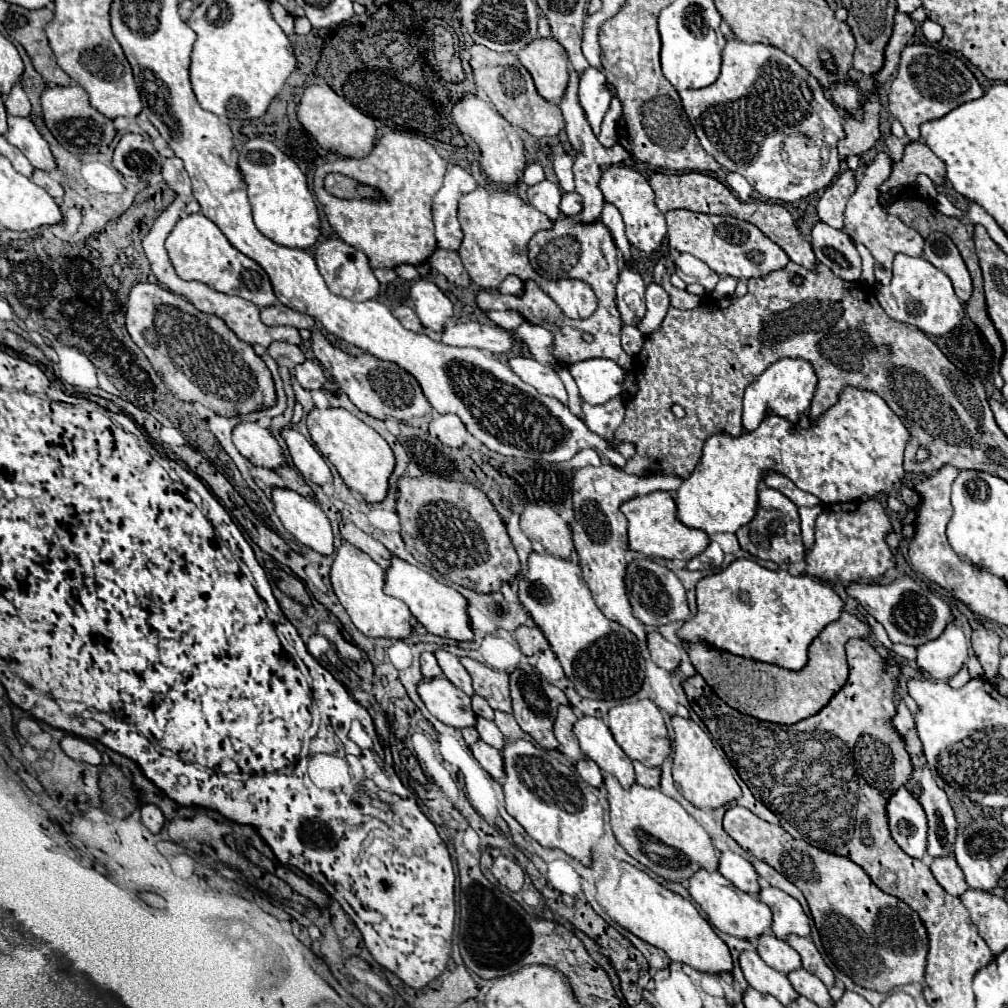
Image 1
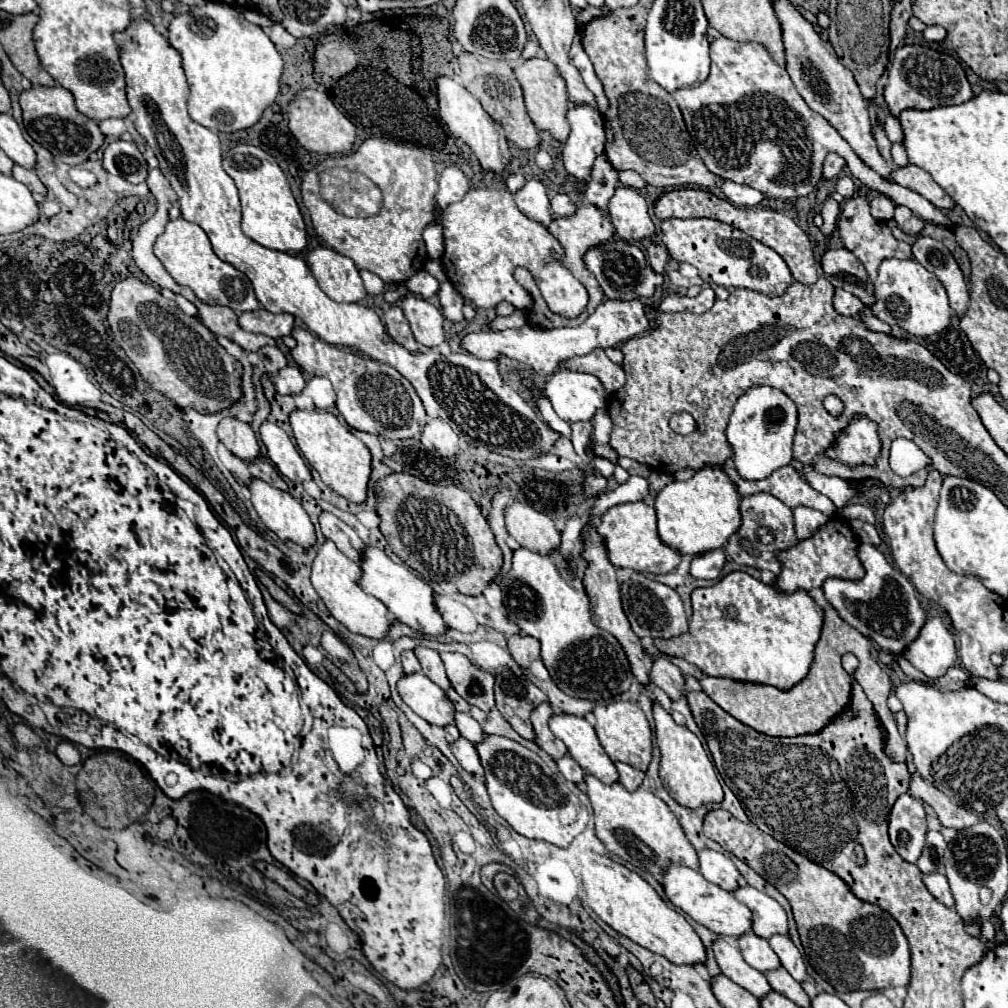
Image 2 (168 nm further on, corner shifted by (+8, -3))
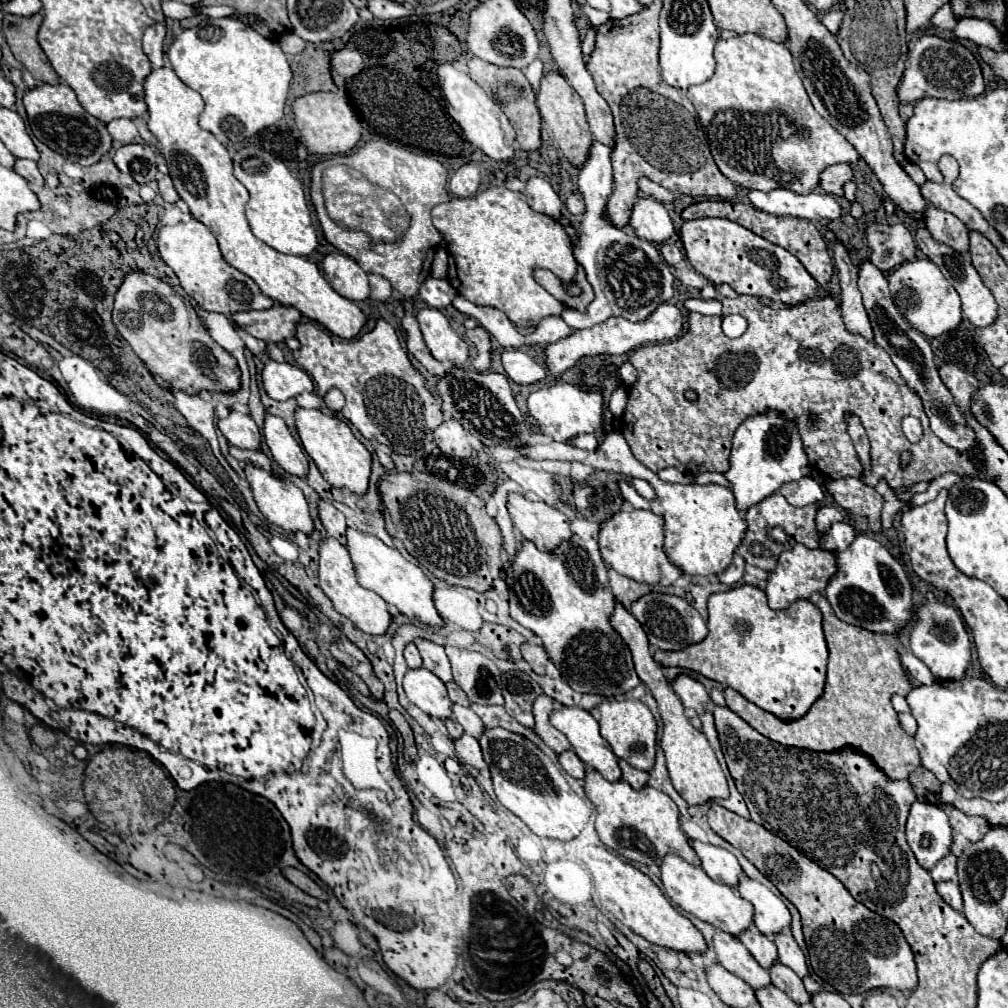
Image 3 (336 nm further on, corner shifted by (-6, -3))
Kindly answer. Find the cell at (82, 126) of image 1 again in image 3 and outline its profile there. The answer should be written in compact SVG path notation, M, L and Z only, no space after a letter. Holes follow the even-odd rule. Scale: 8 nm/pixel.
M38 84L24 94L24 106L28 112L28 124L32 134L70 162L92 166L112 148L112 136L108 134L106 124L96 120L82 108L76 92L68 84Z

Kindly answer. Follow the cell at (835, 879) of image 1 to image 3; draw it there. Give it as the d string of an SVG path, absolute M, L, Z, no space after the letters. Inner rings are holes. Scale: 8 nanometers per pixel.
M720 804L710 806L708 822L718 836L740 848L742 854L798 908L810 966L836 992L862 994L872 988L916 988L918 974L914 952L894 922L856 902L836 876L760 824L742 818Z

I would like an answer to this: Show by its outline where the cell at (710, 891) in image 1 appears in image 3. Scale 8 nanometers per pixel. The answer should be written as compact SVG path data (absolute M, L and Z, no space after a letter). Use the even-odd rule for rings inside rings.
M668 854L660 866L662 870L662 884L666 894L678 904L684 912L728 932L734 936L740 936L740 932L748 930L752 926L752 904L738 896L730 886L714 882L700 866L692 866L686 860L682 860L676 854Z

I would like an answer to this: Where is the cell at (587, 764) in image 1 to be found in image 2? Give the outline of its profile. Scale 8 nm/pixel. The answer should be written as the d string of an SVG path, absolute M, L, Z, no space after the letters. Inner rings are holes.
M570 754L558 758L558 760L556 760L556 766L558 766L558 770L562 772L562 776L564 776L566 780L570 780L570 782L574 782L574 784L578 784L578 782L584 780L582 768L578 768L578 762L576 762Z

